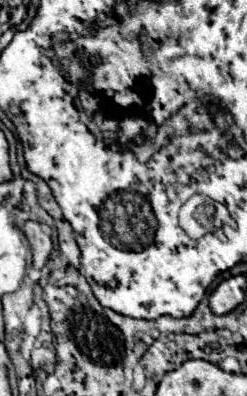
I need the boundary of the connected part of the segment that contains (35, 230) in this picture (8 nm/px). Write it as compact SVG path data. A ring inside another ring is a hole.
M25 222L23 232L25 232L25 236L31 244L31 250L33 250L33 268L41 270L45 266L45 262L49 260L51 250L53 250L51 236L49 236L47 228L41 226L39 222Z

